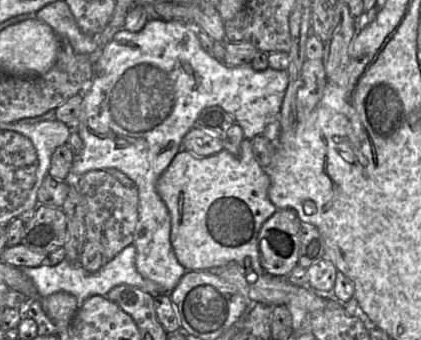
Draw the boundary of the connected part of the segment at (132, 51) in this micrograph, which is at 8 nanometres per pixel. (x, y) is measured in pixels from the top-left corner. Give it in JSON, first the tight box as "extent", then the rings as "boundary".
{"extent":[18,20,289,307],"boundary":[[[149,20],[139,32],[124,29],[117,32],[93,65],[93,77],[82,94],[81,109],[76,121],[76,130],[83,141],[83,148],[74,158],[70,178],[78,179],[91,170],[115,168],[133,180],[139,196],[134,241],[96,272],[89,272],[79,261],[68,259],[57,265],[44,262],[37,267],[18,267],[32,280],[41,298],[66,291],[76,297],[80,307],[87,298],[94,295],[106,296],[112,288],[121,284],[136,287],[153,297],[169,294],[187,270],[179,263],[171,245],[171,218],[156,191],[156,183],[182,149],[184,136],[193,128],[201,111],[212,106],[221,107],[232,115],[235,123],[241,126],[244,138],[249,140],[264,133],[270,124],[279,121],[281,105],[289,84],[287,70],[268,67],[256,71],[251,64],[235,67],[219,62],[202,48],[198,31],[200,30],[192,23]]]}

